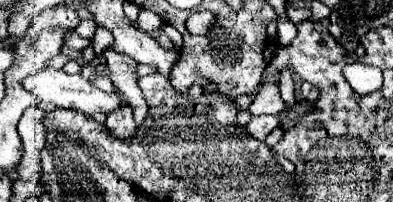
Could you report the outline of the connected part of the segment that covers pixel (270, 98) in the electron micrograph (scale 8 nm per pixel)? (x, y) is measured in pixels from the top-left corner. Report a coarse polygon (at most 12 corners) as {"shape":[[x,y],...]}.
{"shape":[[268,65],[258,101],[248,109],[256,115],[278,115],[286,107],[276,67]]}

